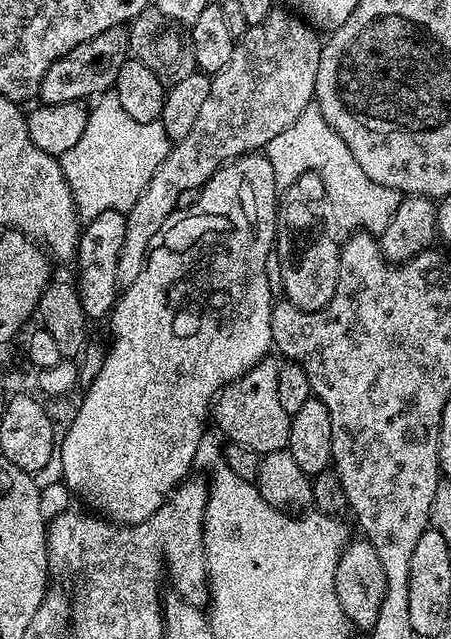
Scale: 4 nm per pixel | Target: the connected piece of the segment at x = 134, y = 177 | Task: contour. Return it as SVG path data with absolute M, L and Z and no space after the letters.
M114 91L102 94L90 106L81 139L77 139L77 143L59 158L59 166L69 183L80 218L88 222L101 215L101 211L131 209L168 149L162 120L137 123L137 119L125 115Z

